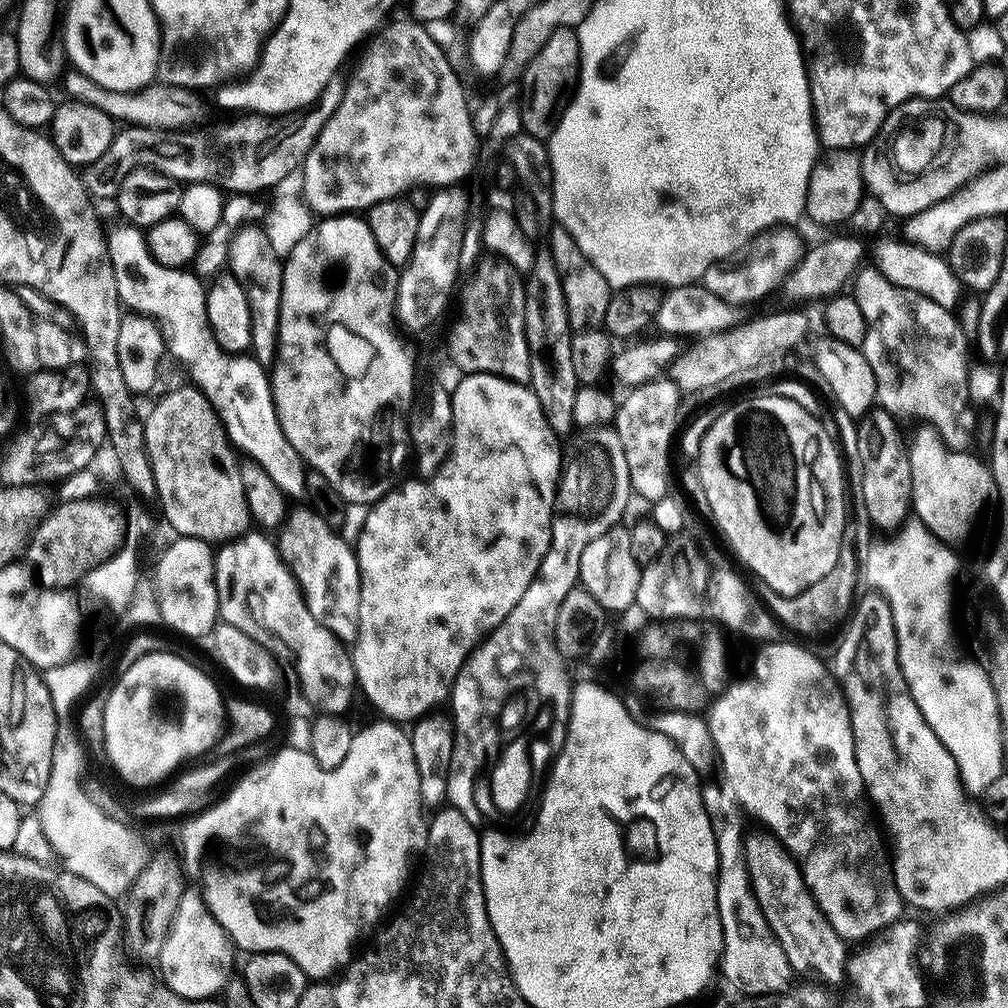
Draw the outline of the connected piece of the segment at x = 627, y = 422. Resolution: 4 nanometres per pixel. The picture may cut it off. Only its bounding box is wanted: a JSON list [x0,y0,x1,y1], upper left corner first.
[614,378,682,502]

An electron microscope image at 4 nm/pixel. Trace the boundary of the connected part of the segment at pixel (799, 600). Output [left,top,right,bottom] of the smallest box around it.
[758,534,860,636]

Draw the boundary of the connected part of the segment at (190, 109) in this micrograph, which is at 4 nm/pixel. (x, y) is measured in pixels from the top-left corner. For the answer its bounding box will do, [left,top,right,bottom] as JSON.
[62,70,204,130]

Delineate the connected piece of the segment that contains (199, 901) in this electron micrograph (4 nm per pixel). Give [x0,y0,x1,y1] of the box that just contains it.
[158,890,234,1000]

